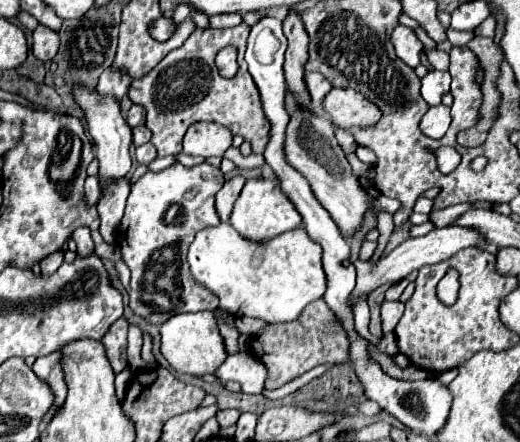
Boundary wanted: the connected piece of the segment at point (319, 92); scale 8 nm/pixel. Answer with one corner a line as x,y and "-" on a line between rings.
305,72
305,82
309,86
309,94
311,94
311,102
315,110
321,110
321,102
323,98
329,94
329,90
333,88
329,80
323,78
323,74
319,72

